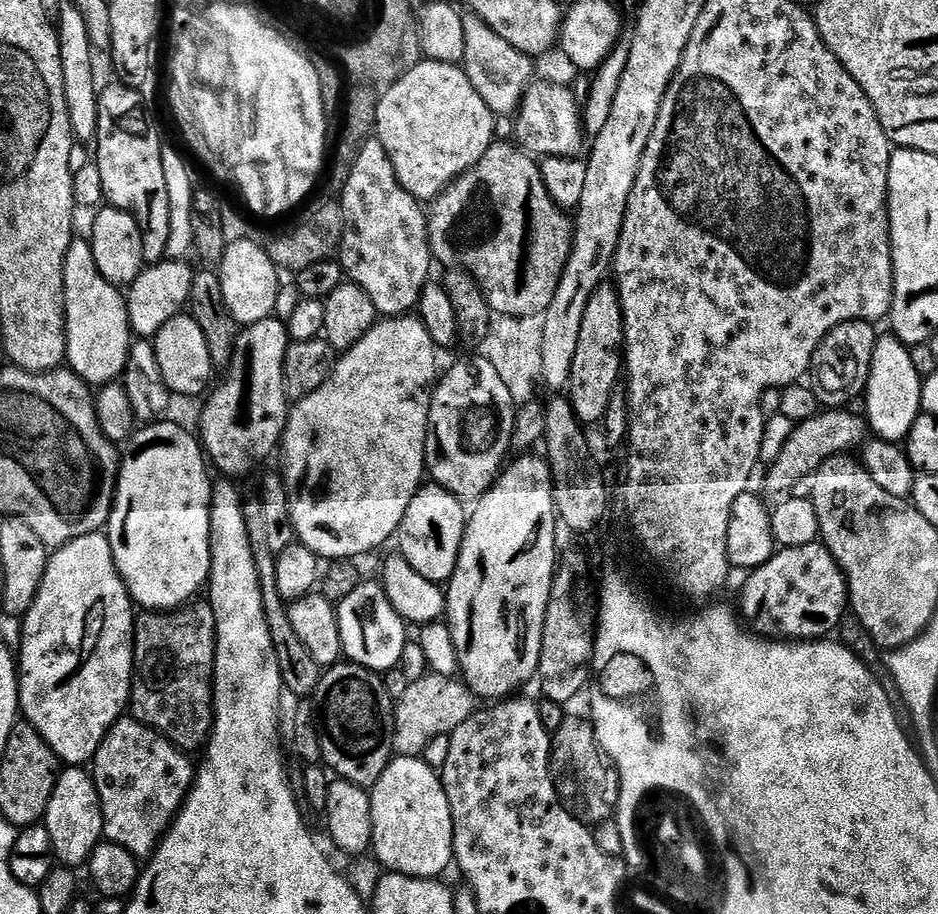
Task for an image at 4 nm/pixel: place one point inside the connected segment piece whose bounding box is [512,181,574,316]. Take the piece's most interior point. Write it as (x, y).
(553, 233)

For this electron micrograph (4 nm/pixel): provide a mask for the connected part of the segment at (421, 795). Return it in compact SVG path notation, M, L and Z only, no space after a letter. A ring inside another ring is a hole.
M396 756L386 766L386 770L382 774L382 778L378 778L378 782L370 790L372 798L372 847L376 859L383 864L383 867L388 872L401 872L403 876L423 876L425 878L440 878L443 877L443 872L447 870L448 864L453 863L454 857L452 854L452 815L450 814L450 802L446 798L446 790L441 773L428 765L427 760L416 757Z

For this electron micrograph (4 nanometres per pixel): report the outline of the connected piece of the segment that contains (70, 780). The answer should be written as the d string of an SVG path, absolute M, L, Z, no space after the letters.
M68 766L59 773L56 789L48 803L48 812L44 815L42 824L50 834L53 853L61 865L76 870L79 869L79 864L84 866L89 863L93 852L105 839L104 811L100 805L96 783L83 767Z

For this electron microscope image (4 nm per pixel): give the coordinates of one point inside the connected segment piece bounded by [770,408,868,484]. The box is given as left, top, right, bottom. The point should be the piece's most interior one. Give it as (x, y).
(833, 431)

